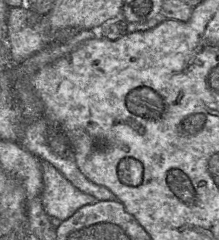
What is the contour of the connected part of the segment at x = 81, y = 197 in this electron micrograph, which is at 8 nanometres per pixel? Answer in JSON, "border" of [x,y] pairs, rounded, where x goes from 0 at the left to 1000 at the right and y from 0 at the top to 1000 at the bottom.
{"border":[[[183,667],[183,683],[196,733],[183,829],[215,896],[292,921],[365,863],[447,838],[425,813],[347,783],[219,671]]]}

